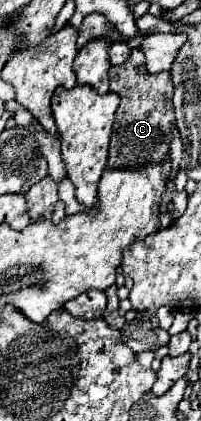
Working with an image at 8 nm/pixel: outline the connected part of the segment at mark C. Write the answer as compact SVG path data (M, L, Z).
M135 48L125 64L111 66L109 80L111 80L111 92L121 96L121 106L113 122L107 168L113 170L127 166L141 166L143 162L167 160L171 152L169 130L175 124L175 110L173 110L175 84L171 82L171 74L169 72L151 74L145 66L143 52Z

